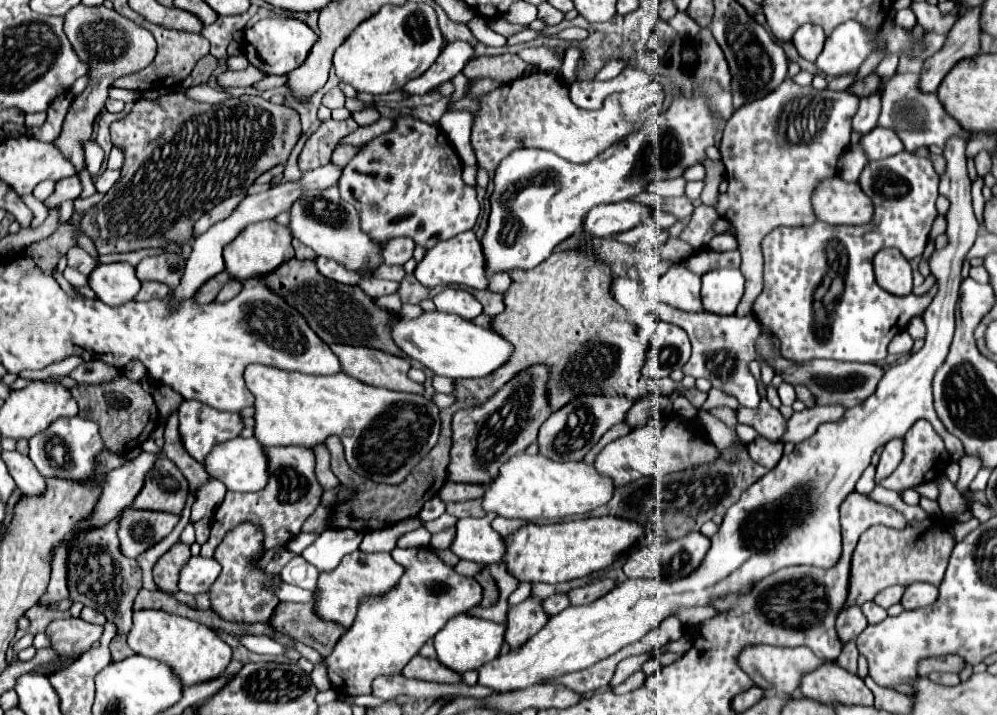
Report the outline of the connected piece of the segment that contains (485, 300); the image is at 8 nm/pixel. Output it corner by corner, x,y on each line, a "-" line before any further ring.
472,290
472,294
484,306
486,316
496,316
496,314
500,314
504,310
504,296
502,294
488,292
488,290

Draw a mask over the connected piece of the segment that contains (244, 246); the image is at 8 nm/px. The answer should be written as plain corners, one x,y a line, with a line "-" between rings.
264,220
250,224
240,232
232,242
224,246
224,262
226,262
226,272
236,278
236,280
248,280
254,276
266,276
274,272
282,262
288,262
294,258
294,248
292,248
292,234
290,228
280,226
274,220

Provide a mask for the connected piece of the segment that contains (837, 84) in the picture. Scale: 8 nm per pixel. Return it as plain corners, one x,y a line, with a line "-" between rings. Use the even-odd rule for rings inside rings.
856,74
838,76
838,78
834,78
834,80
828,84
828,88
830,88
830,90
846,90
850,84
854,84
854,80
856,80

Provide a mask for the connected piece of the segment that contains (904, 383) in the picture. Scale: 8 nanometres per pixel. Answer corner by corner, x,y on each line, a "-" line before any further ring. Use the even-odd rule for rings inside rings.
960,138
948,140
944,148
948,168
940,178
940,194
950,200
950,210
946,214
948,244
942,250
934,250
930,256
930,272
936,278
938,292
924,310
928,336
922,350
912,354
910,360
890,366
876,392
864,400
864,404
846,410
836,422
820,424
816,434
796,444
796,448
782,456
782,460
766,476
752,484
740,500
728,508
718,532
712,536
708,554
692,576
684,576
684,580
674,582
624,580
592,604
568,606
560,614
552,616
548,624
524,646
484,664
478,670
478,684
498,692
508,692
534,686
544,678
584,670
616,654
616,650
644,638
664,618
674,616
682,608
710,606
712,600
718,600
720,596
748,592
756,580
762,580
762,576
770,576
786,566
806,564
832,568
838,562
842,550
838,508
854,490
860,474
870,464
872,454
892,438
902,438
910,430
910,424
918,418
926,418
932,424
936,416
932,404
932,378
944,362
952,342
954,312
962,282
962,262
978,236
964,148
966,142

